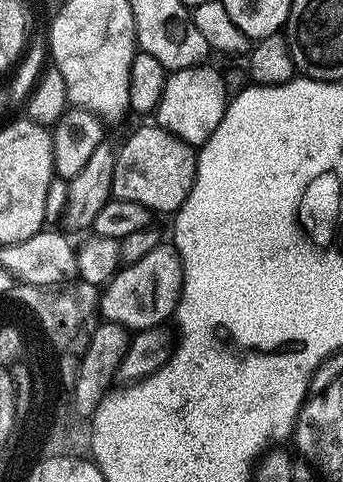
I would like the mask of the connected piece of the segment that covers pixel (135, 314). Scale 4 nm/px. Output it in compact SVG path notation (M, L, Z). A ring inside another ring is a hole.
M159 244L148 252L148 256L135 262L125 263L118 273L106 283L100 294L100 314L105 321L116 322L132 332L147 330L153 326L163 325L166 317L173 315L182 298L182 257L173 244Z

